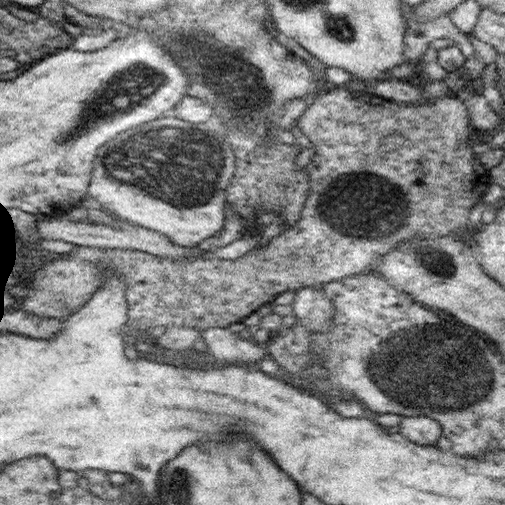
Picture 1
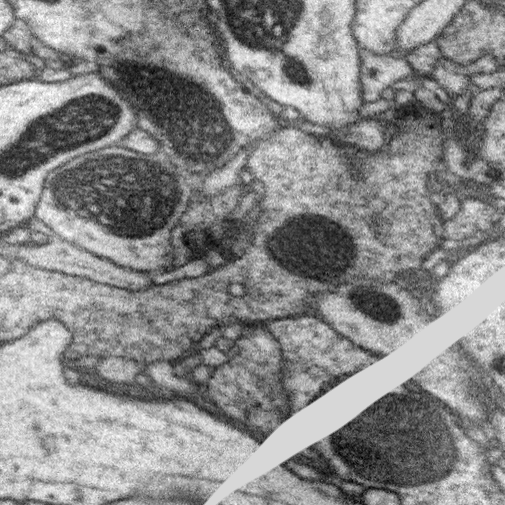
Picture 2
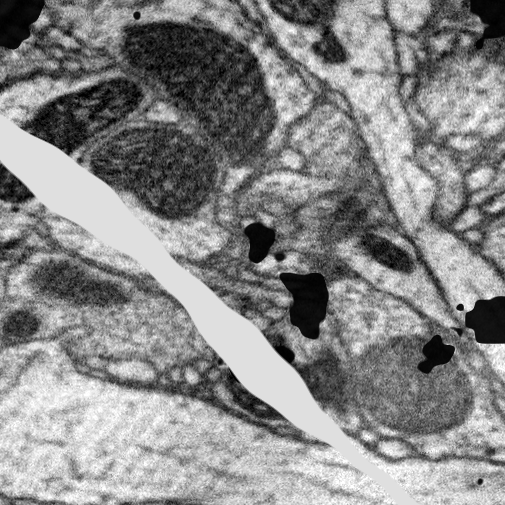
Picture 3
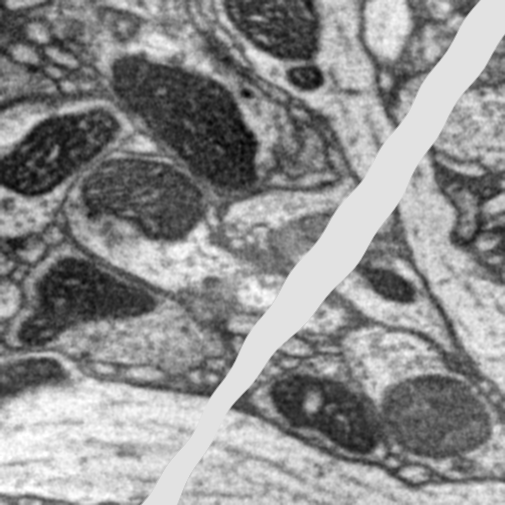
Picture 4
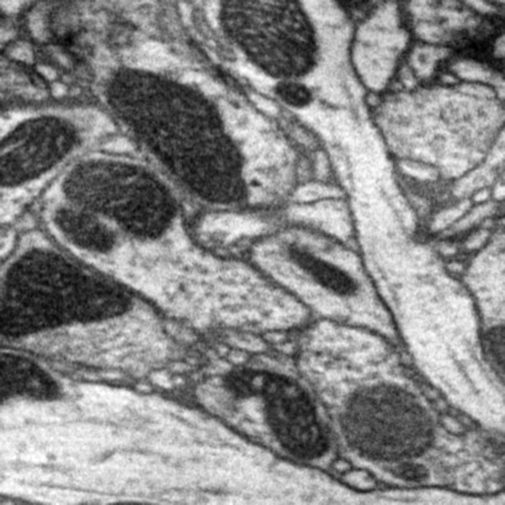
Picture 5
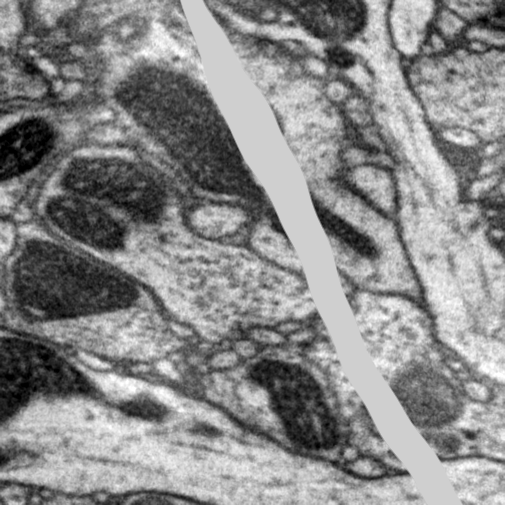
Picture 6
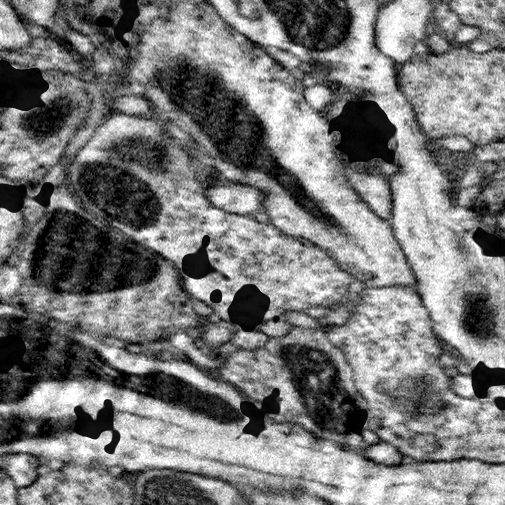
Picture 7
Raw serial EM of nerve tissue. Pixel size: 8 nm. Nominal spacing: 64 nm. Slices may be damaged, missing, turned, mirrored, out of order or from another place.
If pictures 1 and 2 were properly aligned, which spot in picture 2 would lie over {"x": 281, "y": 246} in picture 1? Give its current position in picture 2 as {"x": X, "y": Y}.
{"x": 223, "y": 278}

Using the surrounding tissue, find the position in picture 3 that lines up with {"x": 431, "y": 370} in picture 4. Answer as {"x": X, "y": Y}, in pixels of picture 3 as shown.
{"x": 419, "y": 336}

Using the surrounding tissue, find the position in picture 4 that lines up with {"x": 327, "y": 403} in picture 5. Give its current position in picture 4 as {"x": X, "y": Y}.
{"x": 379, "y": 402}

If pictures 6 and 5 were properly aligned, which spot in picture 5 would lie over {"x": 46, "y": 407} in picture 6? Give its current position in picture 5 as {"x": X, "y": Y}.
{"x": 28, "y": 417}

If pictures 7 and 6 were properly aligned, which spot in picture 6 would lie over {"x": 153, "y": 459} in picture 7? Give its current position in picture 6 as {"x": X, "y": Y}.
{"x": 140, "y": 481}

